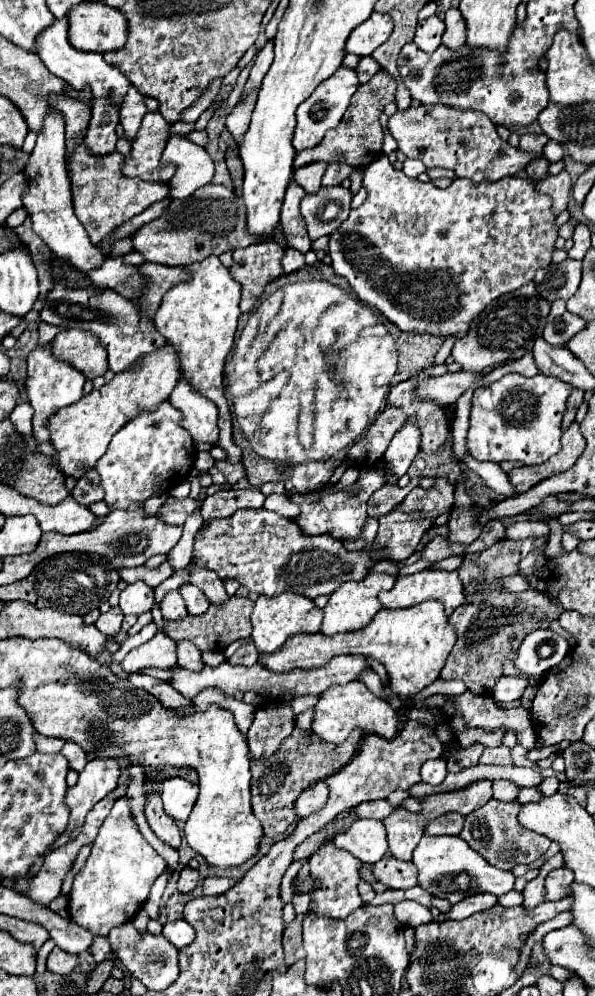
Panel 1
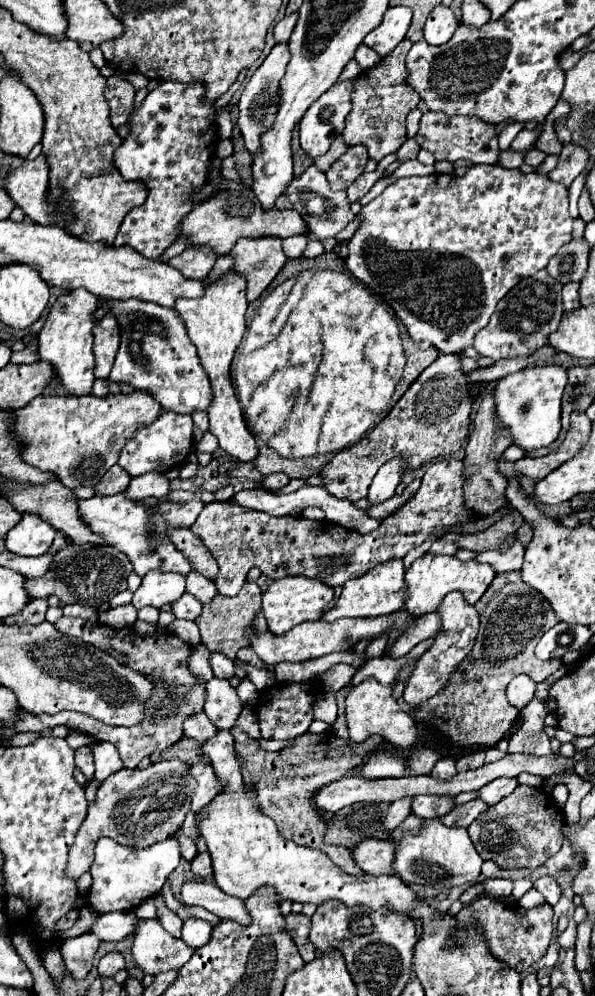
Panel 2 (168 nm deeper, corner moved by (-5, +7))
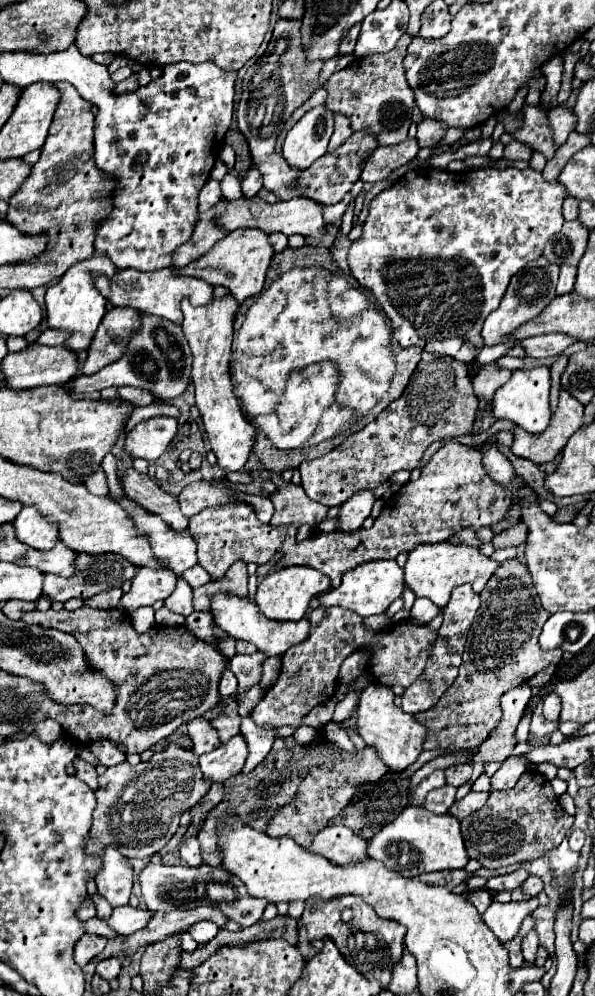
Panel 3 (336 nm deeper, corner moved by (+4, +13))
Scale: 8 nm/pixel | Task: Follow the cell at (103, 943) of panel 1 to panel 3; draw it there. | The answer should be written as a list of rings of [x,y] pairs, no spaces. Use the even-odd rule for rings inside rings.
[[[118,958],[102,960],[102,962],[98,962],[98,966],[96,966],[96,972],[98,972],[104,980],[114,980],[114,978],[118,978],[120,970],[122,970],[122,966],[120,966],[120,960],[118,960]]]

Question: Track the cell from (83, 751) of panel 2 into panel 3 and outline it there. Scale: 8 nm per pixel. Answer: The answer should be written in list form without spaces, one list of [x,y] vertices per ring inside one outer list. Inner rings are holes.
[[[76,758],[74,760],[74,768],[76,768],[76,776],[82,782],[86,782],[90,786],[90,790],[96,790],[96,786],[98,786],[98,774],[96,774],[94,766],[88,764],[88,762],[84,762],[82,758]]]

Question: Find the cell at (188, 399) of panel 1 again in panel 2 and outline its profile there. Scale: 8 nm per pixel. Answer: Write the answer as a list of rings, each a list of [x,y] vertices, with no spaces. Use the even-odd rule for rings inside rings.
[[[103,300],[121,328],[121,346],[109,374],[109,380],[127,382],[137,390],[151,392],[157,402],[177,414],[207,412],[213,392],[205,370],[201,368],[197,348],[187,336],[177,312],[143,300]]]

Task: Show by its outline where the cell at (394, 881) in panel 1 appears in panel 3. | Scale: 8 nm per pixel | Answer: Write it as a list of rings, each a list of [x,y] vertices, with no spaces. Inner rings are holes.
[[[328,826],[316,834],[308,850],[332,860],[334,864],[348,866],[356,860],[366,858],[366,846],[368,842],[346,826]]]

